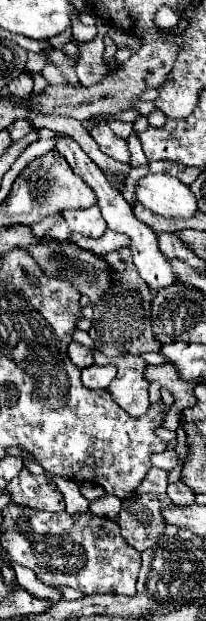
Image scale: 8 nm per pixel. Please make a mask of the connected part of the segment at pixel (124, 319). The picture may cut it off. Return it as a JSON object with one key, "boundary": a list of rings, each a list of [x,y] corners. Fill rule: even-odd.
{"boundary":[[[127,248],[127,250],[119,250],[119,254],[117,252],[103,254],[103,260],[107,262],[107,268],[111,272],[113,286],[103,294],[103,298],[99,298],[93,304],[93,326],[89,330],[89,336],[95,348],[109,358],[125,352],[133,352],[133,354],[159,352],[163,344],[159,344],[159,340],[155,338],[153,326],[149,322],[153,294],[149,286],[139,278],[139,274],[135,276],[131,250]]]}

